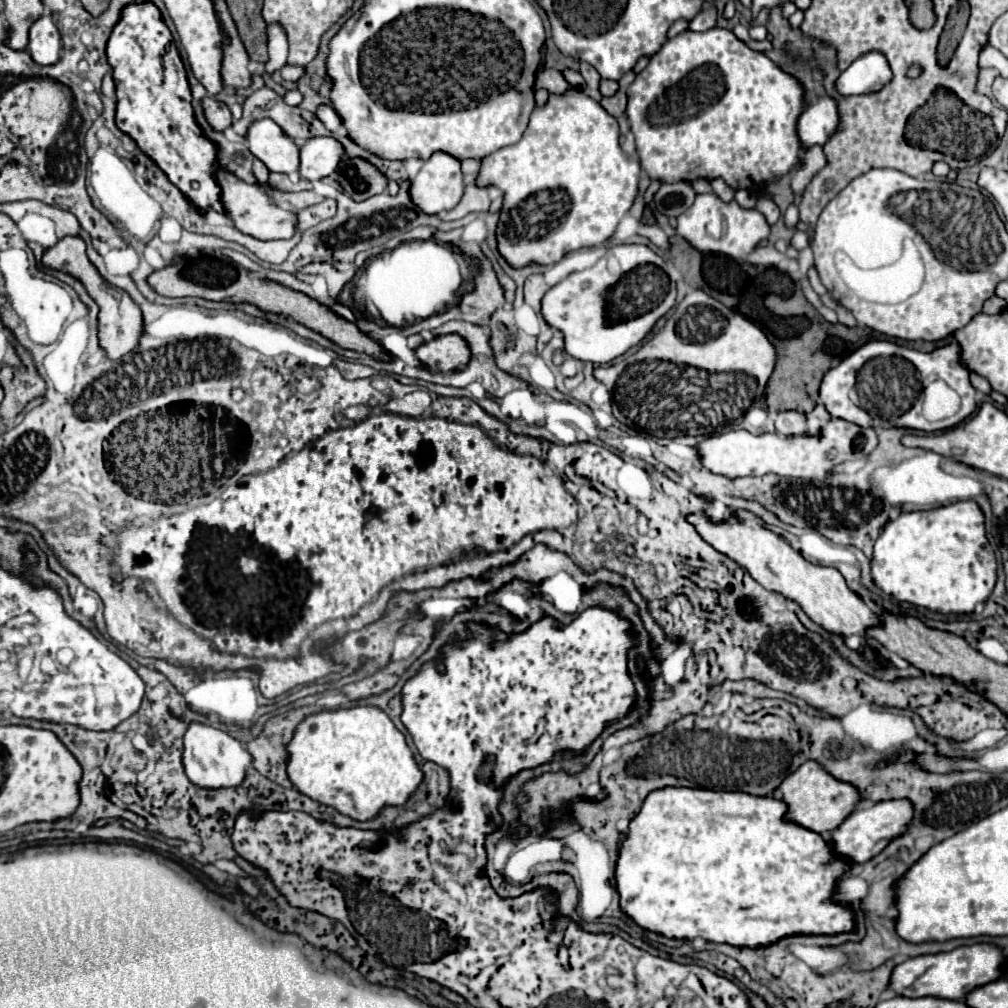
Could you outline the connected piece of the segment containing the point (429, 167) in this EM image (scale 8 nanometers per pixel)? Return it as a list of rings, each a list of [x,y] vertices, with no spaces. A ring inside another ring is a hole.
[[[444,152],[432,154],[408,188],[410,202],[428,216],[452,210],[462,198],[462,192],[464,184],[460,162]]]

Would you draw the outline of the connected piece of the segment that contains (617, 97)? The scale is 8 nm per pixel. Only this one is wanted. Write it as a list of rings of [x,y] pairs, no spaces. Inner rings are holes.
[[[620,90],[620,92],[616,92],[614,96],[610,96],[610,98],[602,98],[600,100],[600,104],[612,114],[612,116],[620,116],[620,114],[624,114],[624,110],[626,110],[626,92],[624,90]]]

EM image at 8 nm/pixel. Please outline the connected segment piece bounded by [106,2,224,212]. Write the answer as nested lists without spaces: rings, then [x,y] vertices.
[[[152,2],[124,6],[108,38],[106,56],[116,84],[118,128],[162,168],[168,180],[176,184],[198,210],[206,212],[214,208],[224,212],[220,188],[214,178],[216,146],[204,138],[194,120],[186,70],[160,10]]]

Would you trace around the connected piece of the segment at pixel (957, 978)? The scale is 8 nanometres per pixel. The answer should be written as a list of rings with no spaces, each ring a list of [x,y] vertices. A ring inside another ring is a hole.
[[[972,944],[972,946],[960,946],[952,952],[908,958],[906,962],[894,966],[890,974],[888,990],[906,998],[934,996],[934,998],[944,998],[944,1000],[962,1000],[974,988],[1000,978],[1002,960],[1006,960],[1006,956],[1002,954],[1000,948],[992,944]]]

